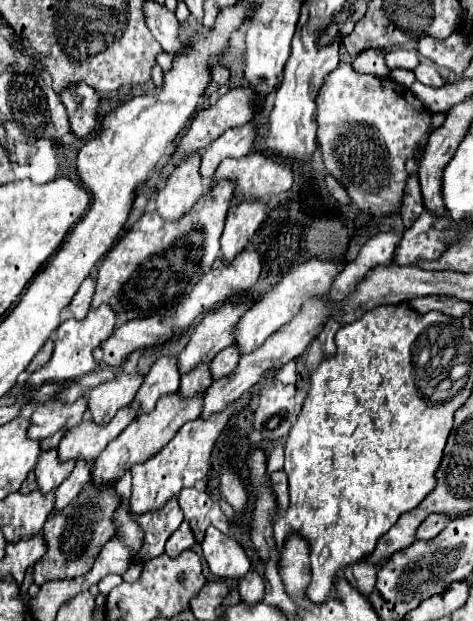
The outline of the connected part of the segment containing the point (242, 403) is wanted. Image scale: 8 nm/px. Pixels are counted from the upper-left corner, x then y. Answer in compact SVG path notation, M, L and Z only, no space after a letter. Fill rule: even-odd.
M243 395L239 397L233 405L225 407L219 413L213 413L209 419L195 419L185 423L177 435L159 451L155 453L151 459L147 459L141 465L133 465L131 467L131 475L133 475L133 493L131 493L131 511L141 515L147 511L155 511L161 509L169 497L177 495L183 487L193 487L197 479L203 479L209 469L211 469L211 453L215 447L215 441L219 439L221 431L229 425L231 417L241 413L247 405L249 405L251 395Z

